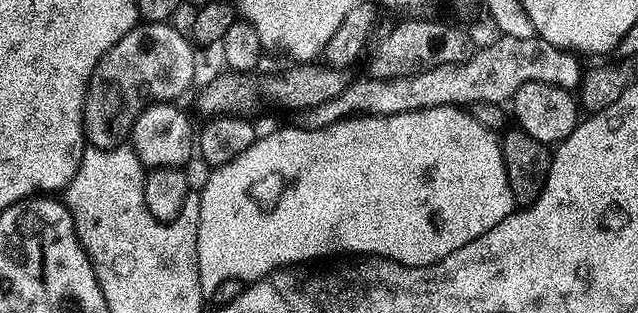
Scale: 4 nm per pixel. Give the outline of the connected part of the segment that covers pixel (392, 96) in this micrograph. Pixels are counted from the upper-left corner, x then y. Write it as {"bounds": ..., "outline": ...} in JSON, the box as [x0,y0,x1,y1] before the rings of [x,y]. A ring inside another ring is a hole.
{"bounds":[313,35,584,128],"outline":[[[500,35],[499,40],[487,44],[483,49],[472,51],[471,57],[463,64],[446,64],[437,66],[433,70],[425,70],[421,74],[402,76],[401,78],[389,78],[382,80],[370,74],[364,74],[360,80],[344,83],[342,90],[336,96],[321,102],[313,110],[314,127],[324,128],[330,124],[336,124],[338,120],[345,120],[352,116],[392,116],[393,114],[405,114],[422,108],[432,108],[441,104],[454,104],[456,106],[470,106],[475,102],[495,102],[506,105],[525,82],[545,82],[558,88],[568,90],[578,89],[584,74],[584,69],[579,68],[580,57],[574,52],[566,51],[549,42],[533,38],[509,38]]]}

